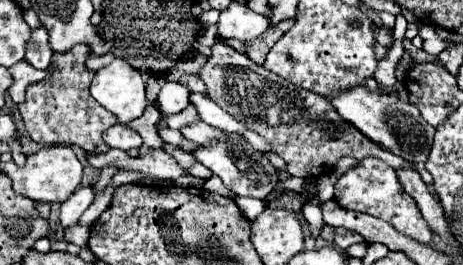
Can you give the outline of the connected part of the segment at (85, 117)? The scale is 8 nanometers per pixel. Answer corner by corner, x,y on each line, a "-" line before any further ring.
76,45
68,53
56,53
52,63
56,65
54,73
28,87
26,103
18,109
22,113
28,135
42,145
78,145
86,153
108,153
108,145
102,141
102,131
117,123
116,116
106,113
104,107
90,95
88,87
94,73
86,71
84,61
88,59
90,49
86,45

